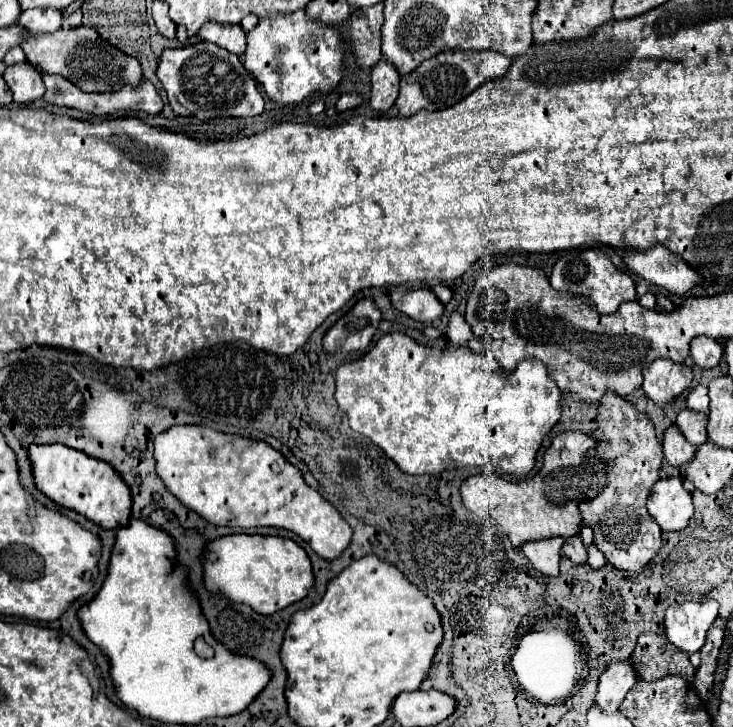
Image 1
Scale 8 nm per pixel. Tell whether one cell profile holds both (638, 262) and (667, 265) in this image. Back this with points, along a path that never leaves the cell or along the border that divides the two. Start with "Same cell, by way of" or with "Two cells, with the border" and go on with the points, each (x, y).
Same cell, by way of (663, 259)

